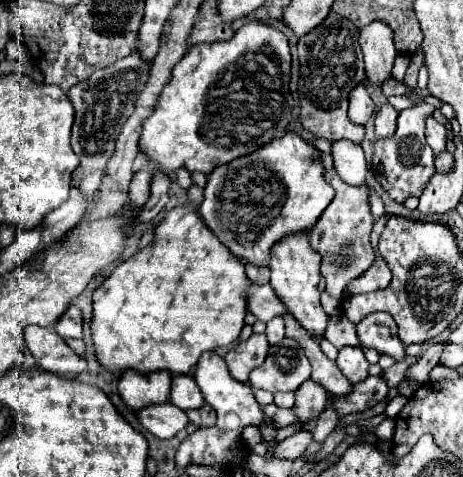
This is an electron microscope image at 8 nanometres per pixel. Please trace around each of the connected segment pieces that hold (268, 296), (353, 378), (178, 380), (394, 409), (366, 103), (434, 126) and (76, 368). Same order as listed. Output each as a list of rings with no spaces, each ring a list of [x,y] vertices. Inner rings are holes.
[[[250,285],[246,291],[246,309],[258,319],[258,321],[270,321],[274,317],[282,317],[288,309],[280,301],[280,297],[272,291],[270,285]]]
[[[344,347],[344,349],[340,349],[336,365],[344,373],[344,377],[350,379],[352,385],[356,385],[356,383],[360,383],[360,381],[364,381],[368,377],[368,367],[370,365],[368,365],[368,361],[366,361],[360,347]]]
[[[174,375],[172,377],[172,393],[170,401],[180,407],[182,411],[188,409],[200,409],[204,405],[204,395],[198,389],[194,377],[190,375]]]
[[[394,397],[394,399],[390,399],[388,405],[386,405],[386,411],[384,411],[386,417],[392,417],[394,419],[400,413],[400,409],[406,405],[406,401],[408,401],[406,397]]]
[[[358,85],[352,93],[350,93],[350,107],[348,107],[348,119],[356,125],[366,125],[372,115],[376,113],[376,107],[368,95],[368,91],[364,89],[364,85]]]
[[[428,117],[428,123],[426,123],[426,139],[434,153],[446,151],[446,129],[444,125],[436,123],[432,117]]]
[[[28,327],[24,331],[24,341],[28,351],[36,359],[36,365],[40,365],[44,371],[64,377],[74,377],[86,371],[86,359],[76,355],[50,327]]]

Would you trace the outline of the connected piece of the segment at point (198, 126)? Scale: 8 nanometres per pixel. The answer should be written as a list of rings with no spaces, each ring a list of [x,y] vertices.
[[[250,21],[240,27],[230,41],[194,45],[184,55],[184,59],[176,63],[176,67],[172,69],[172,79],[164,85],[164,91],[160,93],[152,115],[144,119],[138,147],[148,157],[148,161],[156,163],[156,167],[166,175],[176,173],[180,167],[188,169],[190,173],[200,171],[208,175],[218,165],[230,163],[232,159],[238,159],[242,155],[250,155],[258,147],[286,133],[286,125],[294,107],[294,99],[288,91],[288,81],[288,39],[284,37],[284,33],[266,23]]]

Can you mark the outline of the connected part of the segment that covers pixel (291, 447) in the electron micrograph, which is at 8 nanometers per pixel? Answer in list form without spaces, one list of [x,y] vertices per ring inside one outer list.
[[[300,431],[294,433],[292,437],[286,437],[282,441],[278,441],[272,449],[272,455],[276,459],[298,459],[302,457],[304,449],[312,443],[312,433],[310,431]]]

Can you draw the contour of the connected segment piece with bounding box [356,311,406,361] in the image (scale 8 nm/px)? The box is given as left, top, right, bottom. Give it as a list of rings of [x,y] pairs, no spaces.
[[[376,311],[368,317],[364,317],[356,325],[356,331],[358,331],[360,343],[378,349],[380,355],[390,355],[396,361],[406,357],[406,353],[404,353],[406,347],[400,343],[398,335],[396,335],[396,323],[394,323],[392,315]]]

